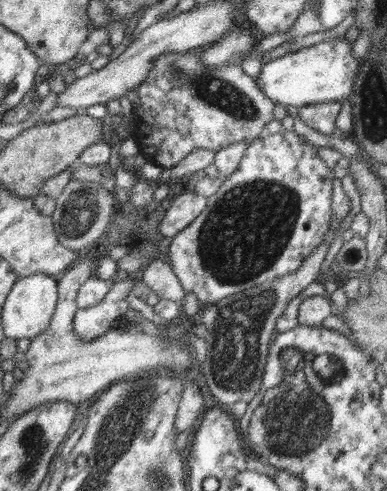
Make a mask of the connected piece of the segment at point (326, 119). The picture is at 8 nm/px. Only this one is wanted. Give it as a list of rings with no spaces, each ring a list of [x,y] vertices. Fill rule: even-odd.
[[[334,101],[300,106],[298,108],[298,119],[318,133],[330,136],[337,131],[335,122],[340,110],[340,103]]]

